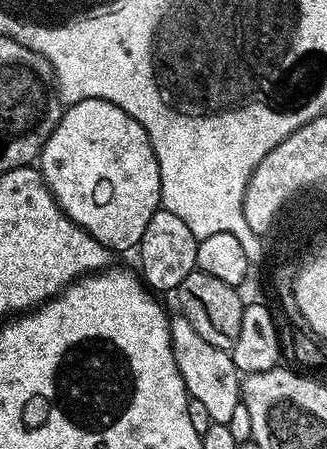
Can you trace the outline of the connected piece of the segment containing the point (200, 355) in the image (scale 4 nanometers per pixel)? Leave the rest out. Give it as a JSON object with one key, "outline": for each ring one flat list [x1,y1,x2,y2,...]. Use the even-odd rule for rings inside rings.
{"outline":[[182,314,170,317,171,345,177,362,177,370,187,387,190,399,202,402,212,424,227,424,241,403,241,373,233,362,230,351,205,342,197,330]]}

